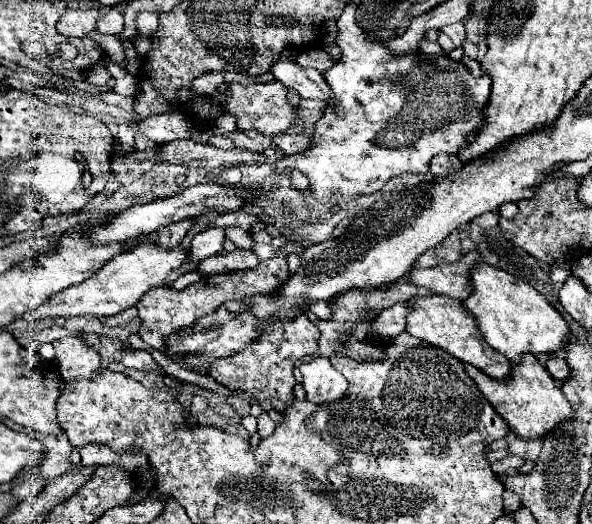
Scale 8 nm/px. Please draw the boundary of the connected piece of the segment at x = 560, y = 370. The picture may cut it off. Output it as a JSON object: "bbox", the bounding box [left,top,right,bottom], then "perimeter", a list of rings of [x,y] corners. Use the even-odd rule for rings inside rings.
{"bbox":[547,356,569,380],"perimeter":[[[547,356],[547,366],[549,374],[555,378],[555,380],[565,380],[569,376],[569,366],[567,362],[563,360],[563,356]]]}

